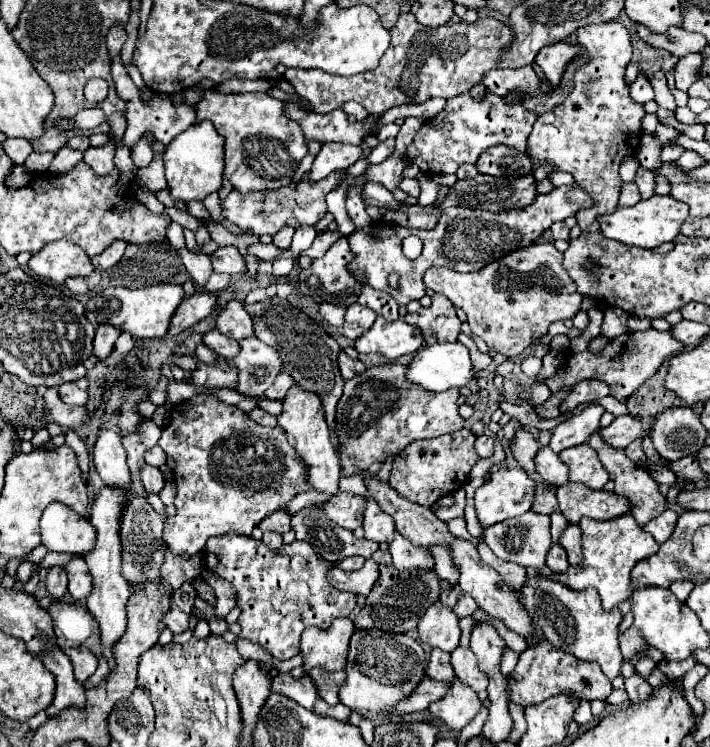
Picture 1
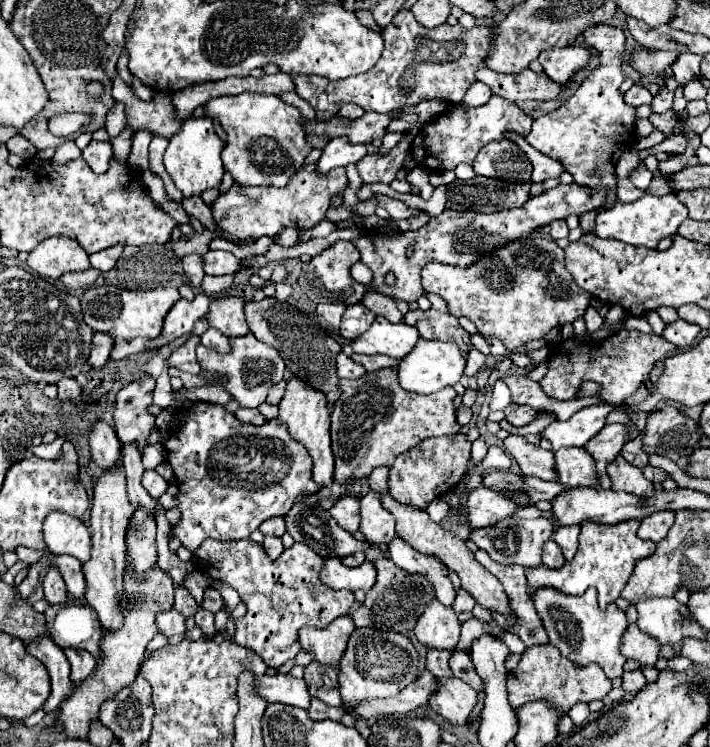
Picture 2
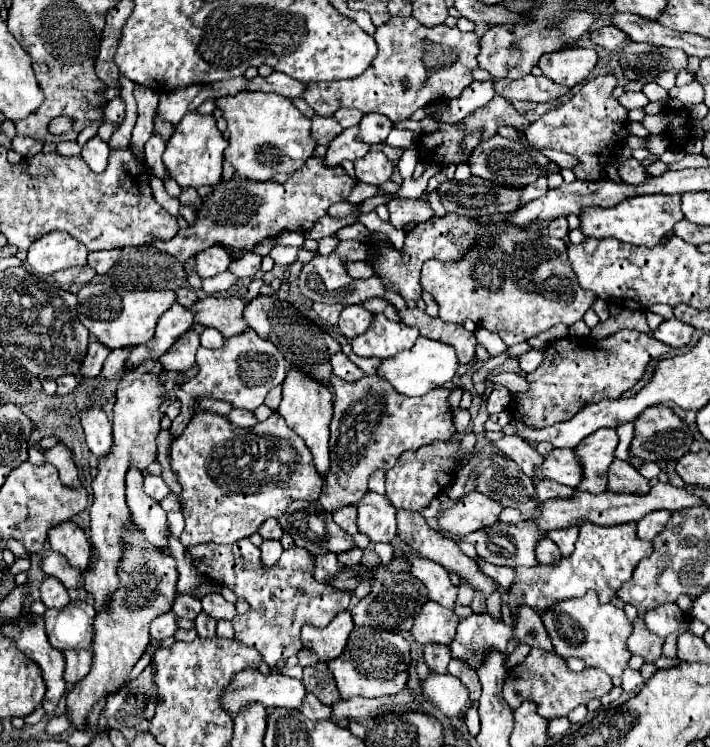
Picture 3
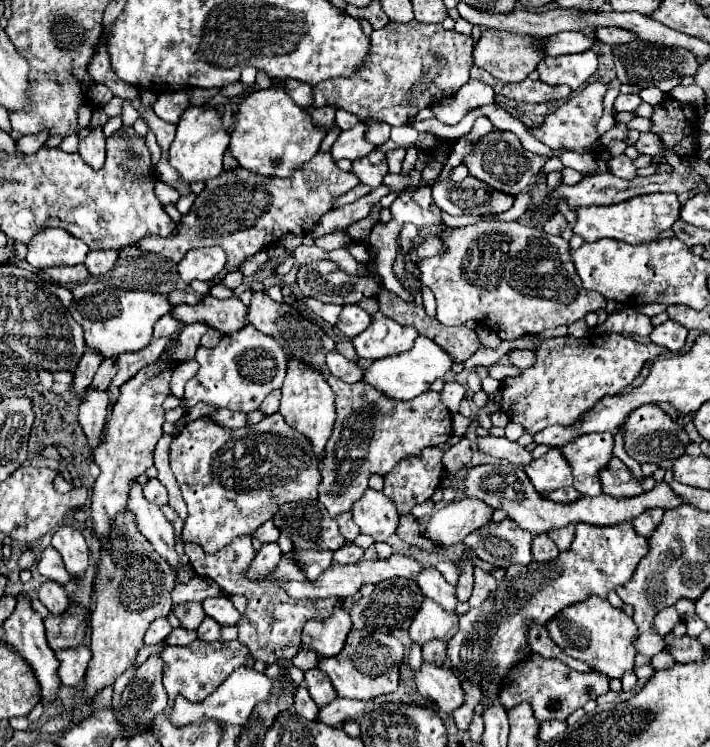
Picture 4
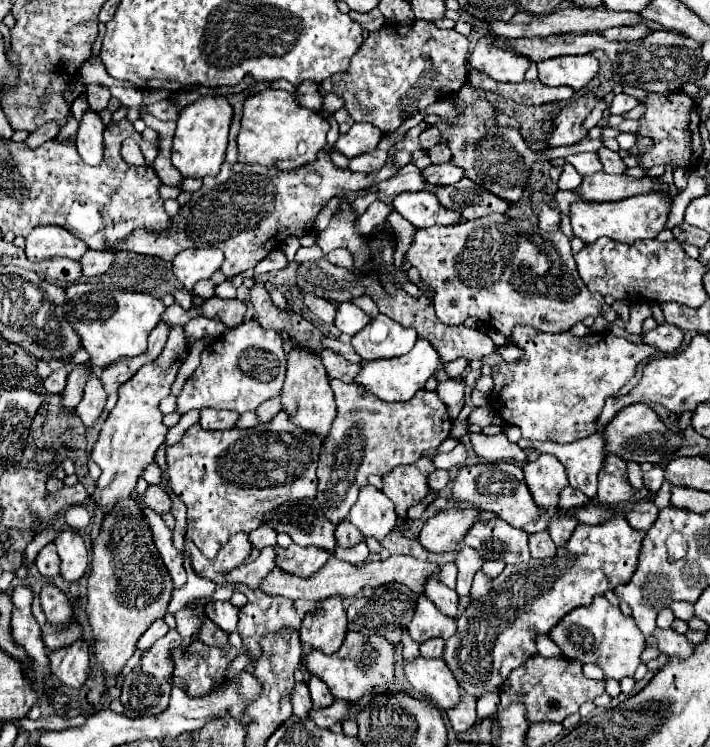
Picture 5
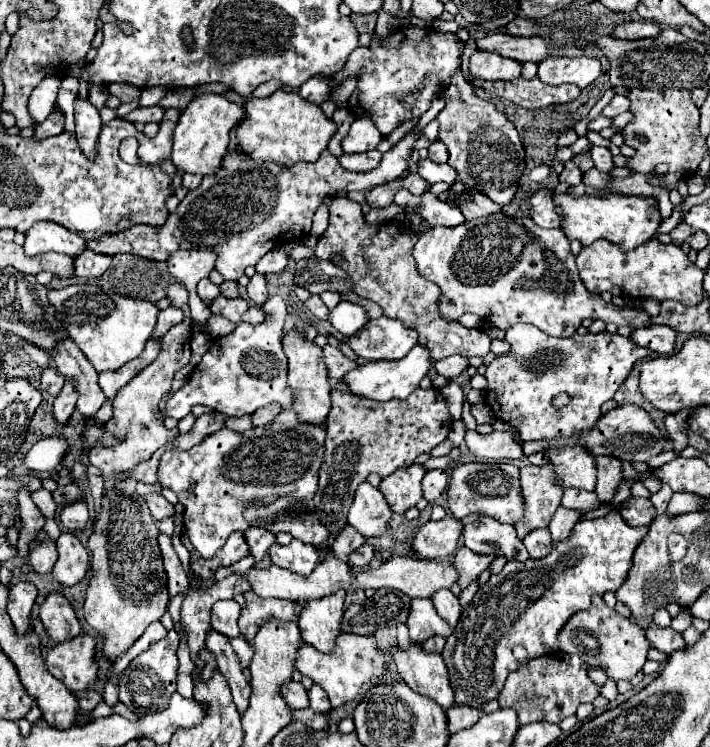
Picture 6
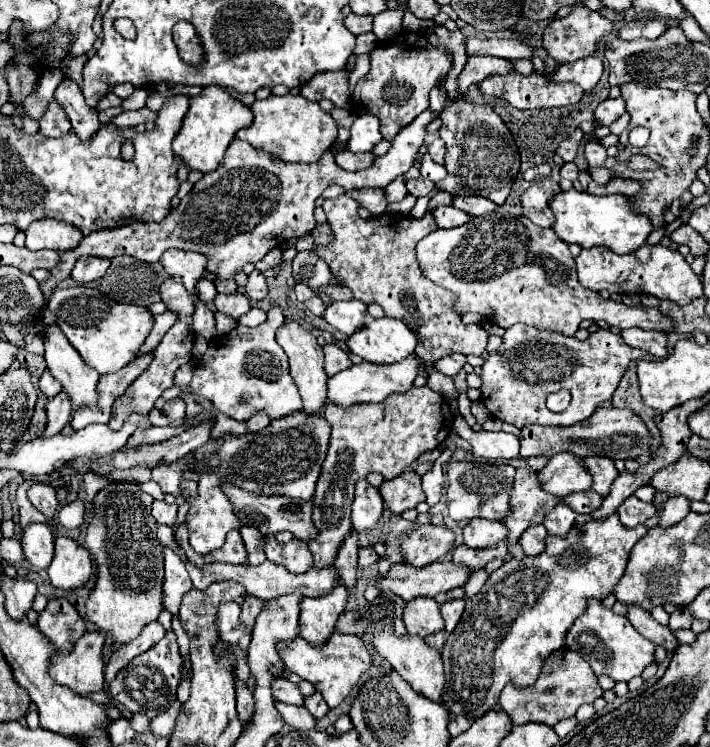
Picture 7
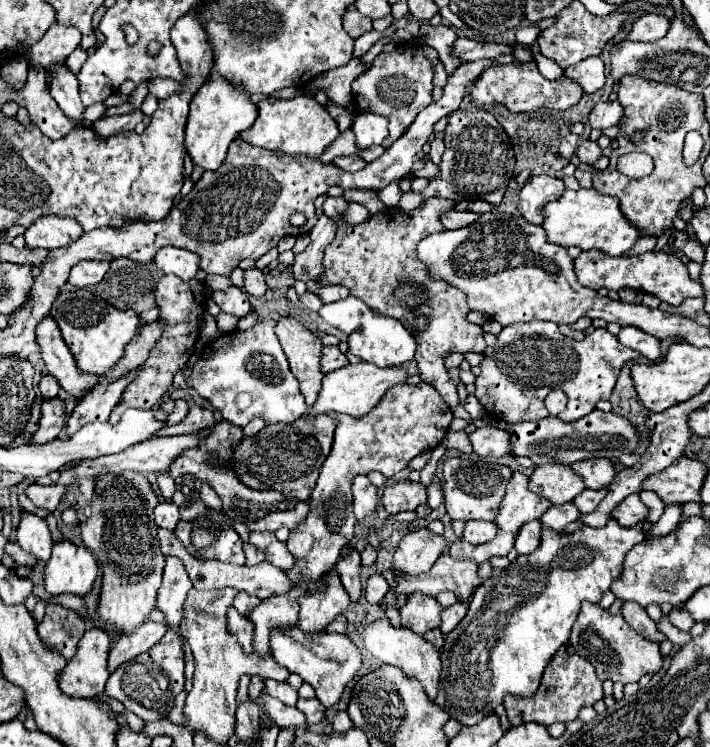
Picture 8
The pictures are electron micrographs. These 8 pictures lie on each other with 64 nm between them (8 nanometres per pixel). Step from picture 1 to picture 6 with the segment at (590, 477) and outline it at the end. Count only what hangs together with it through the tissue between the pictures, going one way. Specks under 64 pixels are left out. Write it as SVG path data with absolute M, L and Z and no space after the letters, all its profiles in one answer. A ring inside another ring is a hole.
M546 464L542 468L540 466L524 466L524 468L520 468L520 492L524 496L524 516L520 518L520 524L514 524L516 534L520 538L524 538L534 528L546 528L552 514L560 506L562 488L556 486L556 478L552 476L552 472L554 472L552 464Z

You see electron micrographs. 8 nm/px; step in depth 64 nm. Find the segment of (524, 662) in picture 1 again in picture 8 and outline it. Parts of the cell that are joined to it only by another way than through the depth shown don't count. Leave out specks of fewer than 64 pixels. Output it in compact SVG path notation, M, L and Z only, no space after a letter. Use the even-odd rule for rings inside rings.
M560 648L552 662L546 666L542 682L534 698L508 698L504 700L504 708L508 712L508 720L512 726L520 726L522 722L536 722L542 726L550 726L554 722L572 722L580 708L592 706L594 702L602 700L602 680L596 676L592 664L578 654L568 654L566 648Z

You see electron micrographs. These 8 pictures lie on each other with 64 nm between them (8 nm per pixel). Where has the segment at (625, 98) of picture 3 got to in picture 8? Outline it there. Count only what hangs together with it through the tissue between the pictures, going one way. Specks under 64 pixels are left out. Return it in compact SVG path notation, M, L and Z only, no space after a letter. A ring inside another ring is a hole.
M610 100L608 102L598 102L592 108L592 112L588 114L588 124L592 128L604 130L604 128L610 128L610 126L616 126L620 116L622 116L622 106L620 106L618 100L616 102L610 102Z

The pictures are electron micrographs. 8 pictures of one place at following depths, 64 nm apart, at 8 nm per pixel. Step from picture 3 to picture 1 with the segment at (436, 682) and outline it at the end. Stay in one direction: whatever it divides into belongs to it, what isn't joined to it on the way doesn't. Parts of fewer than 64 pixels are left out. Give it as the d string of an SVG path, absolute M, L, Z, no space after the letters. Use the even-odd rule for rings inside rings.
M454 680L450 682L446 696L432 702L428 710L440 720L444 720L452 730L462 730L478 714L480 706L480 698L470 686Z

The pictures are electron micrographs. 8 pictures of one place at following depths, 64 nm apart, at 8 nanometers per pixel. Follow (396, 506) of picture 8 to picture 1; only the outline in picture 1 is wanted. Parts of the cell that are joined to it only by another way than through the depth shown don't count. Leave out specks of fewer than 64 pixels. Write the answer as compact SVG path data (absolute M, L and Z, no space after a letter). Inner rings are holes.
M458 430L438 436L436 440L416 440L408 444L408 448L394 458L388 484L406 500L430 508L436 500L466 484L472 466L480 460L474 452L474 440L476 436L472 436L470 430Z

